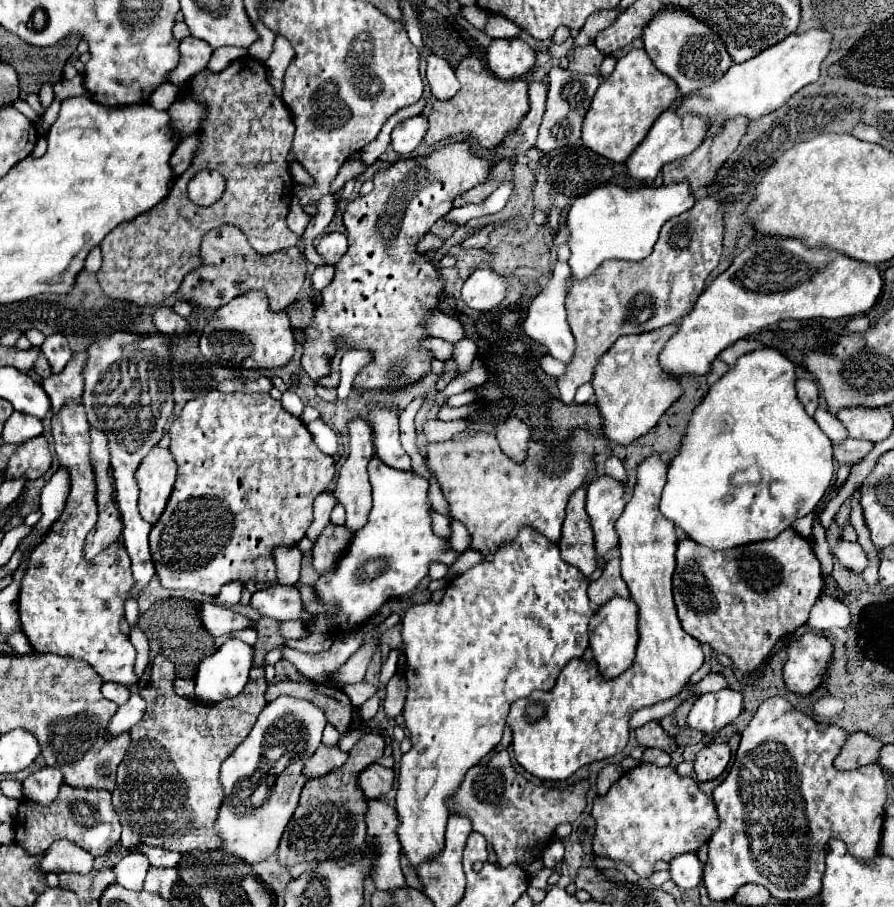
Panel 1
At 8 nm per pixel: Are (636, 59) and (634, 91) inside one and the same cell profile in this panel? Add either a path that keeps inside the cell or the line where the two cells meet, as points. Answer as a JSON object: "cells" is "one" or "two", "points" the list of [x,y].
{"cells":"one","points":[[626,64]]}

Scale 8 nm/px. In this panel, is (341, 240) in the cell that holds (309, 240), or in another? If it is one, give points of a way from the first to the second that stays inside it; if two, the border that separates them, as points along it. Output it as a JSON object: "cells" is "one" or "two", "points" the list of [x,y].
{"cells":"two","points":[[325,232],[325,234],[316,242],[315,249],[317,250],[317,253],[328,264]]}

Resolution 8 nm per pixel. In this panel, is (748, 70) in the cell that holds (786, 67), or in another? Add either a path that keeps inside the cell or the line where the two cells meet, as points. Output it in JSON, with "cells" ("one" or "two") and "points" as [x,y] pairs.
{"cells":"one","points":[[767,74]]}

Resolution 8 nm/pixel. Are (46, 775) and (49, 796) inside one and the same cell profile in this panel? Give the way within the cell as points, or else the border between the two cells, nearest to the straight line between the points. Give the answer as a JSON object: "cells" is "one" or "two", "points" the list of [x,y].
{"cells":"one","points":[[51,787]]}

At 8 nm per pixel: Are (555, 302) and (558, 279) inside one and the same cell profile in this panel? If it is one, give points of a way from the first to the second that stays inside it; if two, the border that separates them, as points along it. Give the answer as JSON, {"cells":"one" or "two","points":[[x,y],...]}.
{"cells":"one","points":[[556,291]]}

